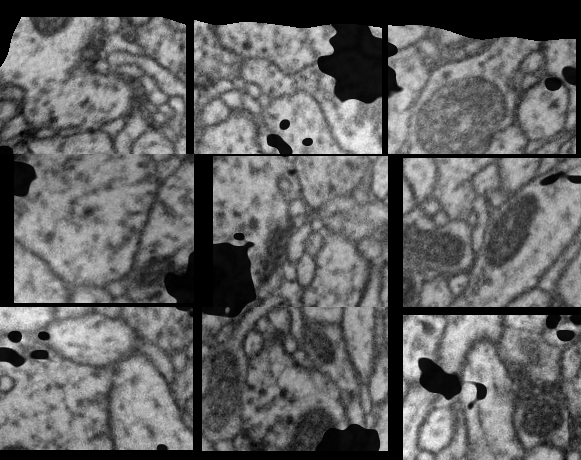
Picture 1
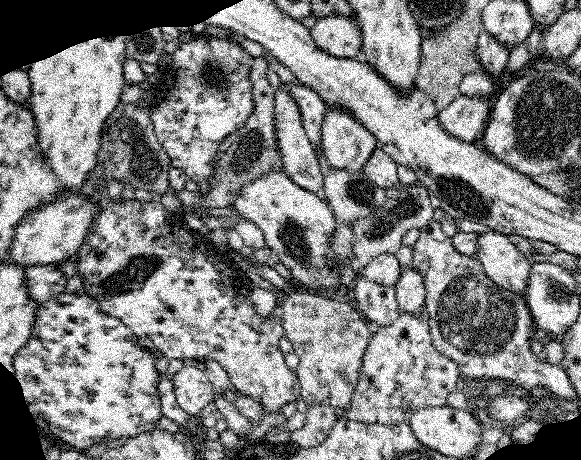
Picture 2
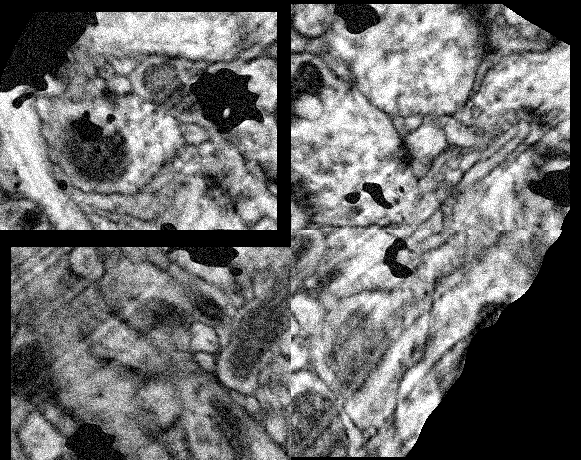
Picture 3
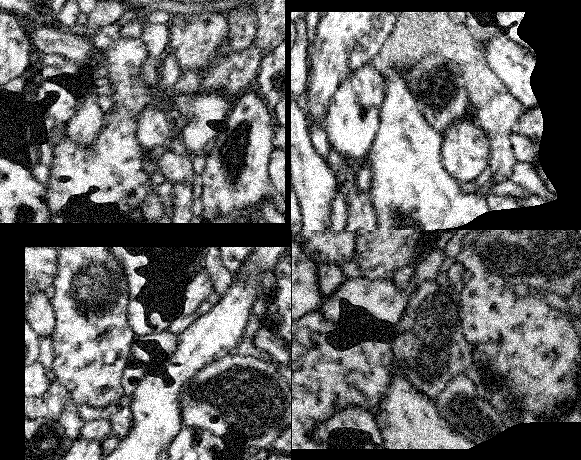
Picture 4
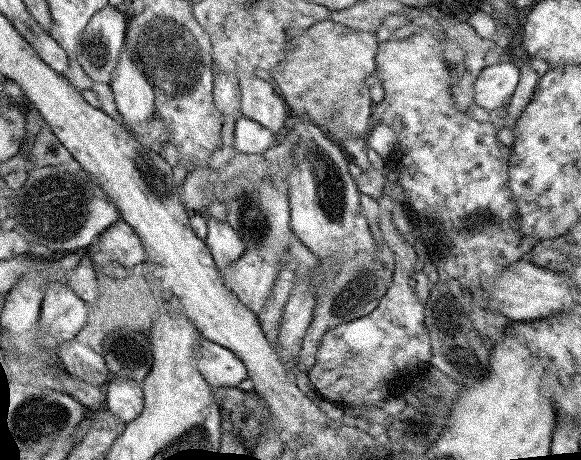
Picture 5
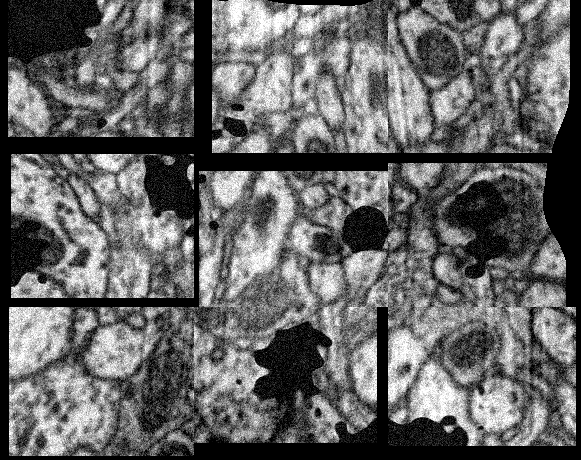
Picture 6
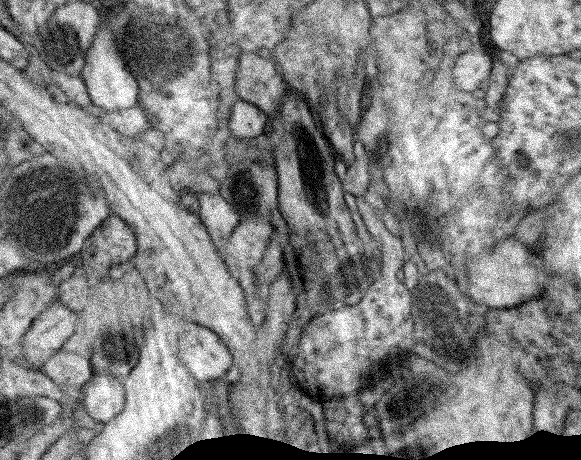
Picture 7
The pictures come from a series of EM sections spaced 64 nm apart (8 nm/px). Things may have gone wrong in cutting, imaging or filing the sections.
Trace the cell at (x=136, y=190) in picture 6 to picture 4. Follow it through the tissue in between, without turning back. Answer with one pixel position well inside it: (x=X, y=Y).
(x=86, y=123)

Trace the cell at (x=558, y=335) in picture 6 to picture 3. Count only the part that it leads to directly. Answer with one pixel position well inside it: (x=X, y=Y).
(x=42, y=442)

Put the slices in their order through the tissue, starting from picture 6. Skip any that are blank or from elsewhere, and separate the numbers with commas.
6, 4, 7, 5, 2, 1, 3

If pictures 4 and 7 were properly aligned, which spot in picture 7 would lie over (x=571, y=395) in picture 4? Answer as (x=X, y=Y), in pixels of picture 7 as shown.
(x=306, y=383)

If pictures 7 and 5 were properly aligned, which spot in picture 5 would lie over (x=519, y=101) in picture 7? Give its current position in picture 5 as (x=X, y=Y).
(x=538, y=121)

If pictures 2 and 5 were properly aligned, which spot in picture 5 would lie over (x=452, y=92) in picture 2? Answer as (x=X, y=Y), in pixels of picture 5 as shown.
(x=130, y=271)

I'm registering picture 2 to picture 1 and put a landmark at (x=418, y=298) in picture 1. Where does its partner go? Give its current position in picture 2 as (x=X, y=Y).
(x=366, y=174)

